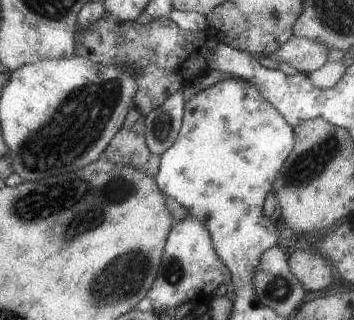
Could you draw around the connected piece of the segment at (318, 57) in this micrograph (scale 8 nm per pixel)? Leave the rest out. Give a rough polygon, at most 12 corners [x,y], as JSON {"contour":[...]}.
{"contour":[[293,36],[270,56],[248,57],[285,62],[312,73],[325,64],[328,48]]}

